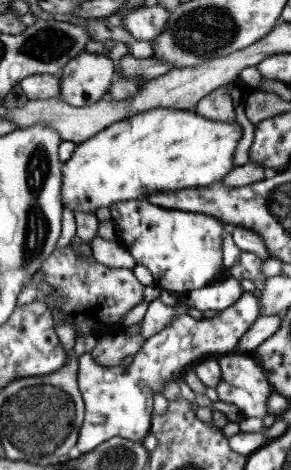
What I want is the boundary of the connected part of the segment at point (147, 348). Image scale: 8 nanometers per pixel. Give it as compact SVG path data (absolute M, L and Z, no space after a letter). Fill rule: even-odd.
M243 291L243 295L230 308L218 312L215 317L203 318L197 321L190 315L183 313L183 315L173 318L173 321L160 332L145 338L141 351L138 351L130 359L127 366L123 366L122 363L110 367L97 365L89 353L77 357L76 381L84 403L84 421L82 421L78 431L75 443L76 449L81 454L88 453L99 443L116 436L131 439L132 441L141 441L149 433L148 429L152 415L152 394L162 393L164 382L169 379L174 381L181 379L184 370L190 369L196 363L231 353L244 332L248 331L250 325L261 316L258 303L259 301L252 293Z

